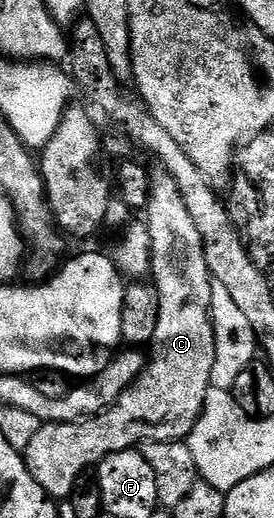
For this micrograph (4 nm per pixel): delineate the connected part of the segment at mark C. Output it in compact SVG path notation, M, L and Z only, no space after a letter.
M160 167L152 170L149 202L145 205L143 216L143 223L151 235L151 281L159 291L159 324L151 346L153 357L151 353L151 360L146 364L145 370L138 375L131 387L121 392L119 399L106 413L86 417L75 423L51 421L42 424L35 439L27 443L23 450L25 466L29 468L39 487L43 487L45 494L54 499L72 498L73 488L84 475L85 469L92 470L100 465L107 455L124 449L137 449L148 441L185 441L200 418L204 399L213 384L211 371L215 371L217 348L211 312L211 291L215 282L209 274L207 259L203 255L203 239L187 212L183 195L179 195L179 183L175 183L175 179L171 179L171 175Z

